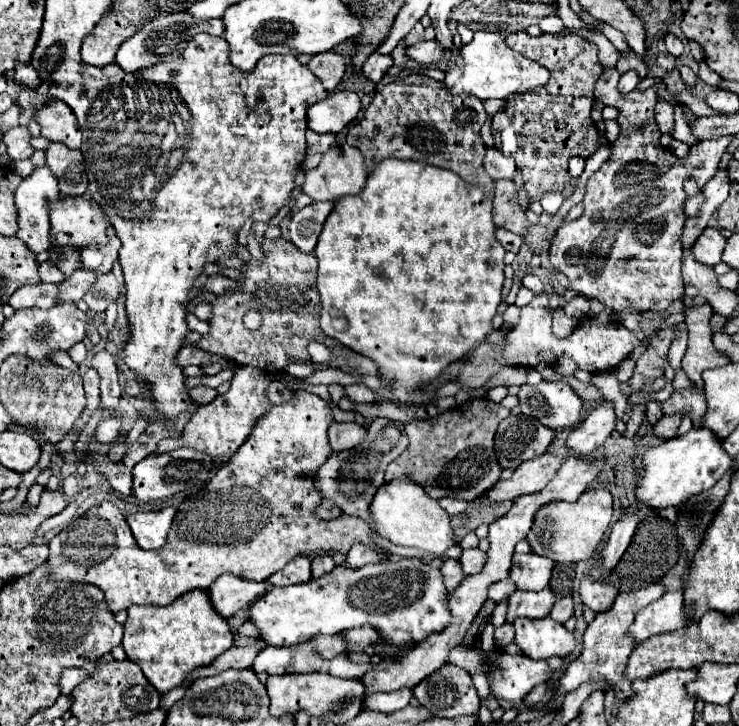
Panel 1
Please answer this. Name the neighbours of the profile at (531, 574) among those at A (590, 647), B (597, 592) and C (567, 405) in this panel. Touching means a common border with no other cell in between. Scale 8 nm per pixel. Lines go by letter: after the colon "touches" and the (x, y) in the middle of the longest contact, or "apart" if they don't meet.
A: apart
B: apart
C: apart

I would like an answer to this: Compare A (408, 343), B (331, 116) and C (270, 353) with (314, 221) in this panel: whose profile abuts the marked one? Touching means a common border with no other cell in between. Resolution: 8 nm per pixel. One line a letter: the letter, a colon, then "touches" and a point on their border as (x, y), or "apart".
A: touches (323, 227)
B: apart
C: touches (299, 249)

